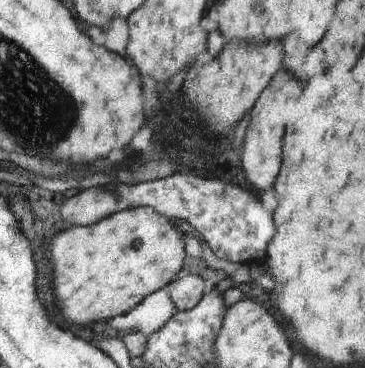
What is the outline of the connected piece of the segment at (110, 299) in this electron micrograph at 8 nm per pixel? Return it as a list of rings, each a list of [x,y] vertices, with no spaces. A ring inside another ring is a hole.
[[[133,207],[97,224],[71,225],[51,238],[53,290],[61,318],[75,326],[127,314],[143,296],[163,288],[185,264],[184,239],[154,207]]]

